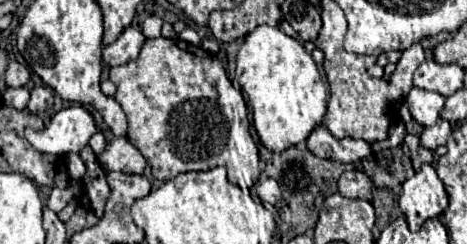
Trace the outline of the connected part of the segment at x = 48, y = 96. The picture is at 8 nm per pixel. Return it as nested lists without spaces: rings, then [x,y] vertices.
[[[42,85],[42,87],[34,87],[32,89],[32,97],[30,97],[28,109],[32,113],[40,113],[40,111],[48,109],[52,103],[54,103],[54,91],[50,87]]]

